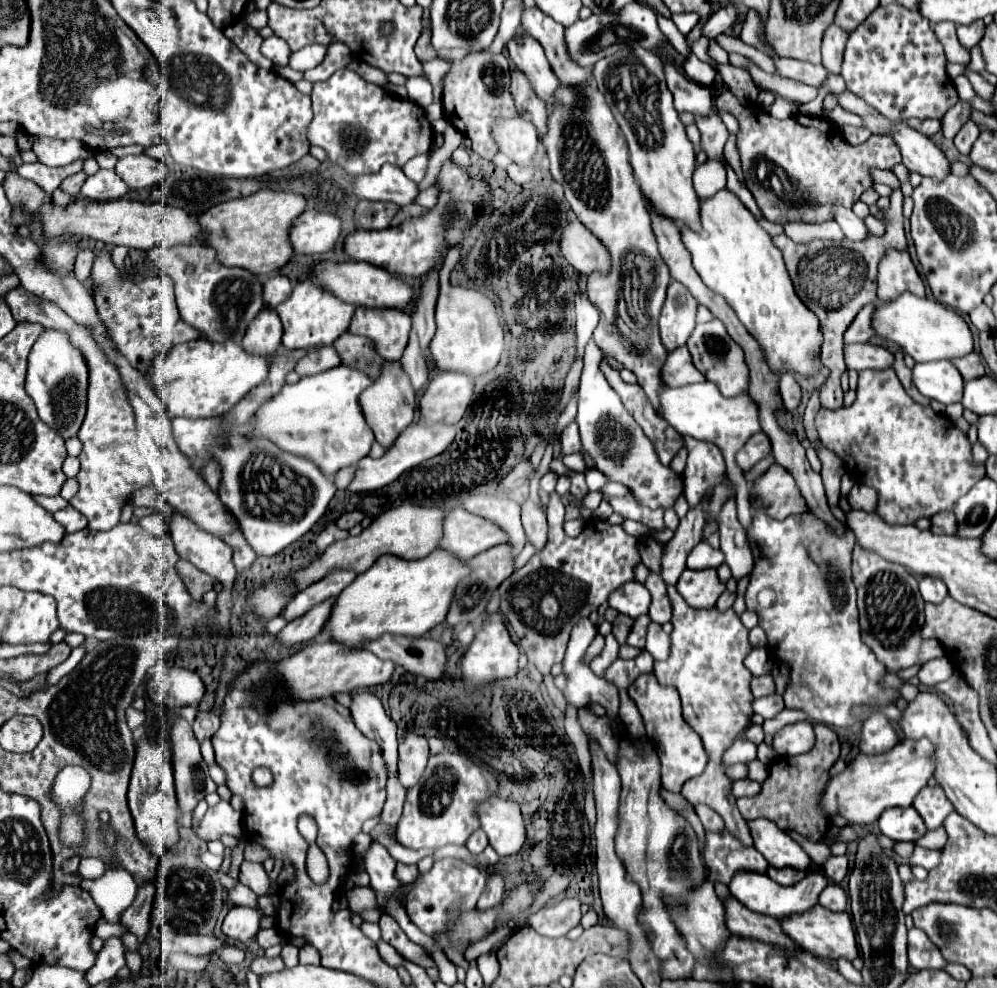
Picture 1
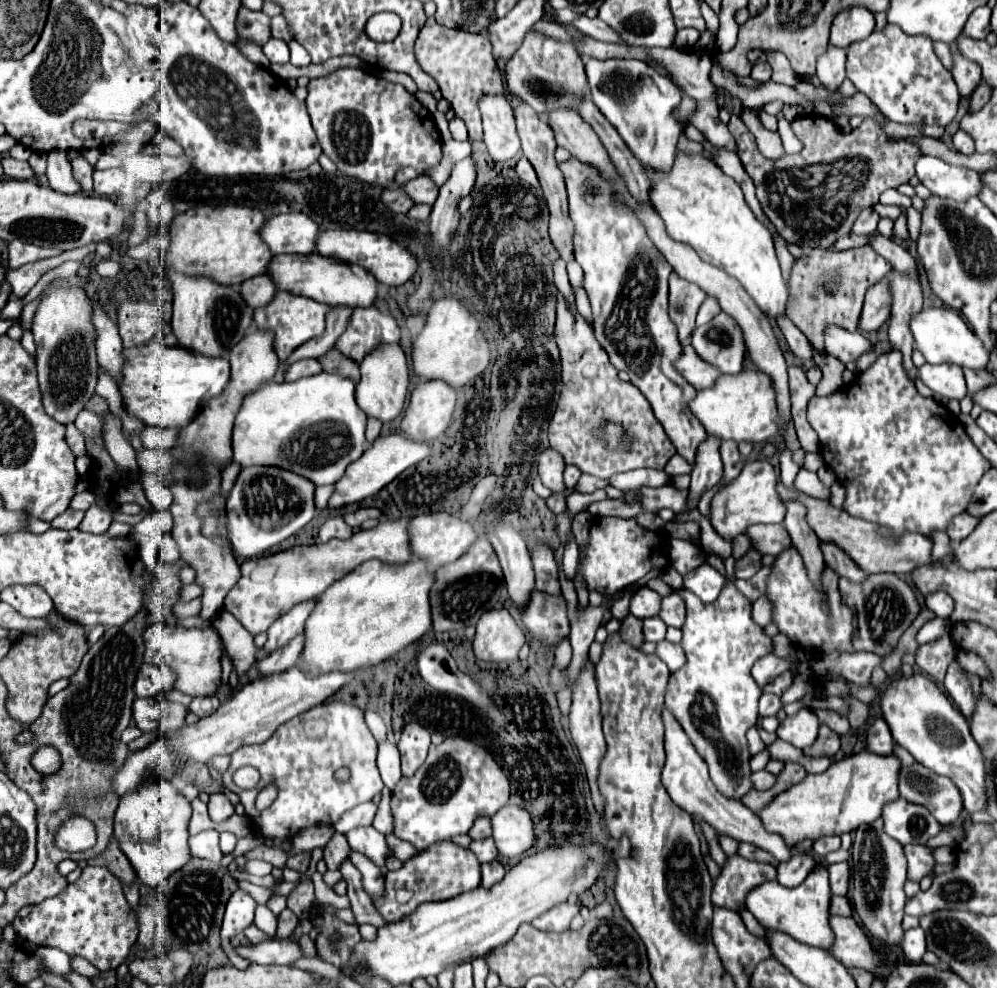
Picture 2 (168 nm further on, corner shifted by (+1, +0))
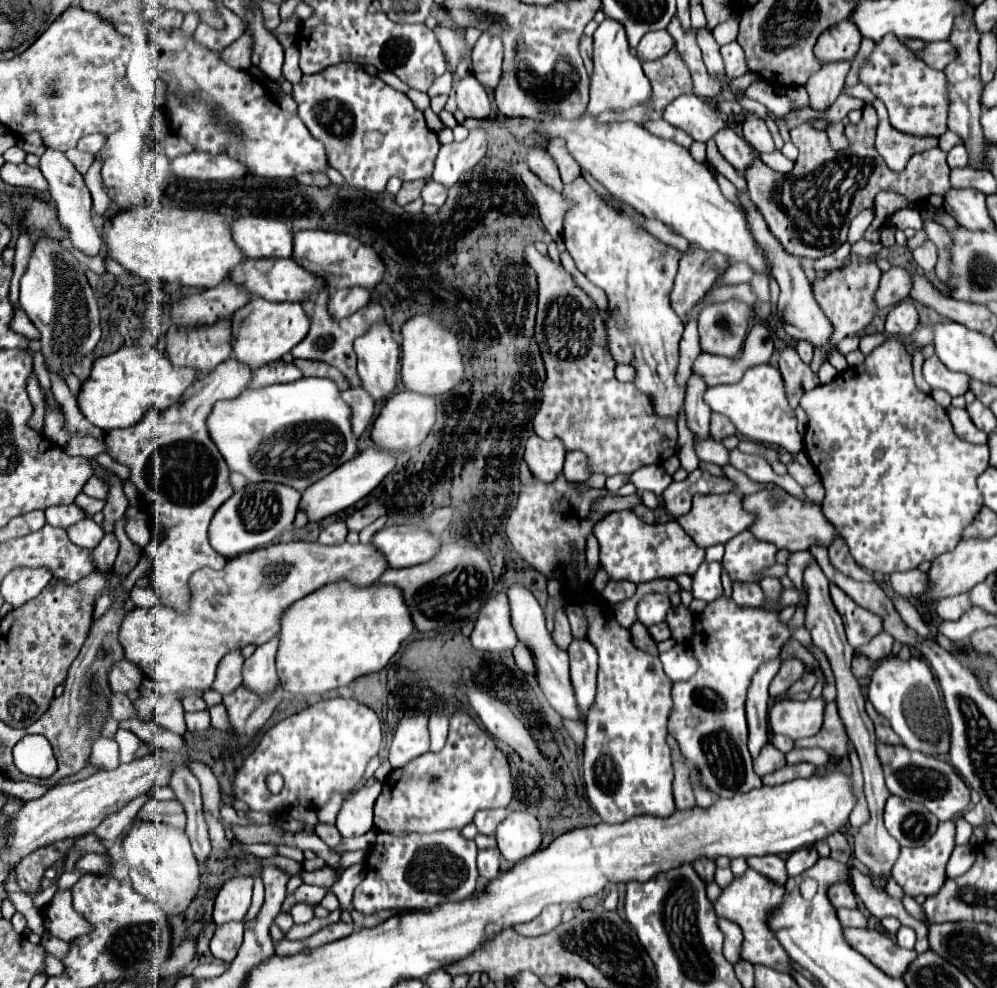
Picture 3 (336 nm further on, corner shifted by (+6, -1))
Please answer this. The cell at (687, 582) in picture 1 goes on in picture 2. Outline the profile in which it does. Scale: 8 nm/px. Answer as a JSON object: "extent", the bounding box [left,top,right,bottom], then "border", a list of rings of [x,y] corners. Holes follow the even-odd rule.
{"extent":[684,563,726,603],"border":[[[702,563],[700,567],[684,575],[684,589],[692,591],[704,603],[712,603],[720,595],[724,583],[726,579],[708,563]]]}

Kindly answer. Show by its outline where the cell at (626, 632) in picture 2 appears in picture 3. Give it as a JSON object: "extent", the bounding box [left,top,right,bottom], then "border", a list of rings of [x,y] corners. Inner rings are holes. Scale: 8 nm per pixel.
{"extent":[631,622,659,656],"border":[[[641,622],[633,624],[633,628],[631,628],[631,636],[633,636],[633,644],[637,644],[637,648],[641,648],[641,650],[643,650],[643,652],[647,652],[647,654],[659,656],[657,642],[651,638],[649,630],[647,630]]]}

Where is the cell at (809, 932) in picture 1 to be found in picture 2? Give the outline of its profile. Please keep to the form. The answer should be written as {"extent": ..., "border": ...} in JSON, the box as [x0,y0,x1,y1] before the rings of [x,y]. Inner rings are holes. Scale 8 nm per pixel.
{"extent":[830,917,878,971],"border":[[[830,917],[830,927],[834,931],[834,945],[830,953],[846,967],[860,967],[866,971],[876,971],[878,963],[874,951],[870,951],[870,941],[852,917]]]}

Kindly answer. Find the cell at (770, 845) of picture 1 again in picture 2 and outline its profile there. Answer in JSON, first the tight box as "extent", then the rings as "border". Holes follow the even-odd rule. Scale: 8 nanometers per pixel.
{"extent":[662,707,792,863],"border":[[[668,707],[662,709],[662,721],[666,727],[666,737],[664,737],[666,765],[662,771],[662,785],[666,787],[672,801],[678,807],[682,807],[686,813],[696,815],[696,817],[704,819],[706,823],[710,823],[718,833],[726,833],[726,835],[734,837],[736,841],[748,841],[748,843],[764,849],[764,851],[772,853],[778,863],[788,861],[792,857],[792,851],[778,833],[766,831],[762,819],[756,813],[752,813],[748,807],[744,807],[740,801],[726,799],[724,795],[718,795],[718,791],[714,791],[714,785],[710,783],[708,767],[706,767],[704,759],[698,755],[696,747],[690,743],[688,735],[684,733],[684,729],[676,721],[676,717],[668,711]]]}

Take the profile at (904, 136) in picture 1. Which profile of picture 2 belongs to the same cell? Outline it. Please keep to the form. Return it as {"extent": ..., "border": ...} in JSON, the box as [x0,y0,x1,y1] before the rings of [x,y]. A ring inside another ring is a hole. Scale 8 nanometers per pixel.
{"extent":[916,155,980,199],"border":[[[922,155],[916,163],[916,177],[934,193],[950,199],[968,199],[970,195],[978,195],[980,173],[950,165],[938,157]]]}

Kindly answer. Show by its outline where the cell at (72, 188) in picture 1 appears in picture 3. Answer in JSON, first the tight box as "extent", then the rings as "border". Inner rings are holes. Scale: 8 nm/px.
{"extent":[65,150,95,174],"border":[[[69,150],[69,152],[65,152],[67,154],[67,158],[73,162],[73,166],[81,172],[81,174],[85,174],[87,170],[89,170],[89,166],[93,164],[93,160],[95,160],[95,154],[85,154],[85,152],[79,152],[79,150]]]}

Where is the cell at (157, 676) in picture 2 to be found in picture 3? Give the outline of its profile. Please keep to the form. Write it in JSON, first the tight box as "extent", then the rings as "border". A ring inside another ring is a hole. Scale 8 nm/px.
{"extent":[109,660,141,692],"border":[[[119,660],[109,670],[109,686],[111,692],[129,692],[137,690],[141,684],[141,670],[129,660]]]}

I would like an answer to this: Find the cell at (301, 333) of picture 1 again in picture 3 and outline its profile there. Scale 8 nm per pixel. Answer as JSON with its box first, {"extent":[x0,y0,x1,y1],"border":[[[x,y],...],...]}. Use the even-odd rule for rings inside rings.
{"extent":[231,298,309,370],"border":[[[251,298],[245,308],[239,308],[231,316],[231,346],[233,358],[247,368],[255,370],[273,360],[279,360],[283,354],[291,352],[309,332],[309,318],[305,316],[299,302],[267,302],[261,298]]]}

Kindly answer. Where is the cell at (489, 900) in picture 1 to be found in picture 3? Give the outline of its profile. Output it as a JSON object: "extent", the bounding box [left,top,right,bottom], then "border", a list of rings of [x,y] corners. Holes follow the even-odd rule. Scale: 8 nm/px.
{"extent":[477,848,501,880],"border":[[[497,848],[479,850],[479,856],[477,856],[477,868],[479,868],[481,878],[493,880],[493,878],[499,874],[499,860],[501,860],[501,854],[499,854]]]}

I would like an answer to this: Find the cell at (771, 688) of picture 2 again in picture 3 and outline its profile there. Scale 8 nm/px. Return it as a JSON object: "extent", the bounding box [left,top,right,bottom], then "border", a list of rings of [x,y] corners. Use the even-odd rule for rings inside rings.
{"extent":[769,658,805,698],"border":[[[789,658],[781,664],[781,670],[779,674],[775,676],[775,680],[771,682],[771,688],[769,688],[769,694],[773,698],[777,698],[779,694],[783,694],[791,684],[795,684],[805,672],[805,664],[797,658]]]}

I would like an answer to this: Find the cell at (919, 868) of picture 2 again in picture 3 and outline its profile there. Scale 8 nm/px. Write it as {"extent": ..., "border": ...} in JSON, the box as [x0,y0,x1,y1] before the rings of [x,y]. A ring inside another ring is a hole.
{"extent":[891,822,955,896],"border":[[[939,822],[939,828],[937,832],[933,834],[933,838],[919,846],[919,848],[901,848],[901,854],[891,870],[891,876],[895,878],[895,882],[909,894],[909,896],[933,896],[941,890],[941,886],[945,884],[947,880],[947,874],[945,874],[945,866],[947,866],[947,860],[951,856],[955,848],[955,822]]]}

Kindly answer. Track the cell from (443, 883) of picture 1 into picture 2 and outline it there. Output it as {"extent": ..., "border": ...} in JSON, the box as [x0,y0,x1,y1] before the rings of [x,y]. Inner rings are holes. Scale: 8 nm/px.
{"extent":[376,843,480,923],"border":[[[434,843],[424,853],[418,853],[402,865],[398,871],[386,873],[386,899],[376,903],[380,915],[388,923],[402,921],[402,917],[412,915],[418,905],[426,901],[446,901],[464,891],[472,891],[480,885],[480,863],[470,849],[456,847],[454,843]]]}

